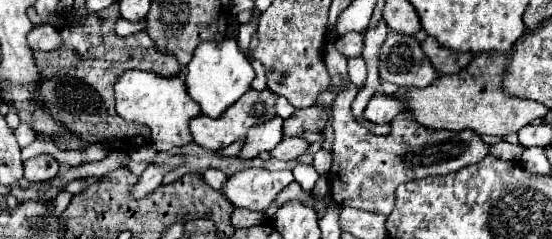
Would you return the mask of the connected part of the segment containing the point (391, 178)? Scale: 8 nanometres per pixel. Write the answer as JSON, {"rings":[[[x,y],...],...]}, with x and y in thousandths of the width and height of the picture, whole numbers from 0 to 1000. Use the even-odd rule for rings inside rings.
{"rings":[[[596,167],[596,184],[589,184],[585,251],[600,310],[600,351],[621,360],[621,377],[611,385],[600,435],[607,586],[600,619],[603,695],[596,720],[596,762],[607,854],[705,904],[712,879],[712,803],[723,770],[770,736],[828,720],[850,686],[871,678],[886,644],[886,603],[875,594],[864,552],[835,544],[821,561],[817,544],[770,544],[770,527],[755,527],[755,510],[748,510],[748,494],[741,494],[741,477],[734,469],[705,510],[705,561],[672,561],[665,536],[647,519],[636,477],[636,427],[647,402],[647,368],[632,343],[629,243],[614,226],[607,167]]]}

